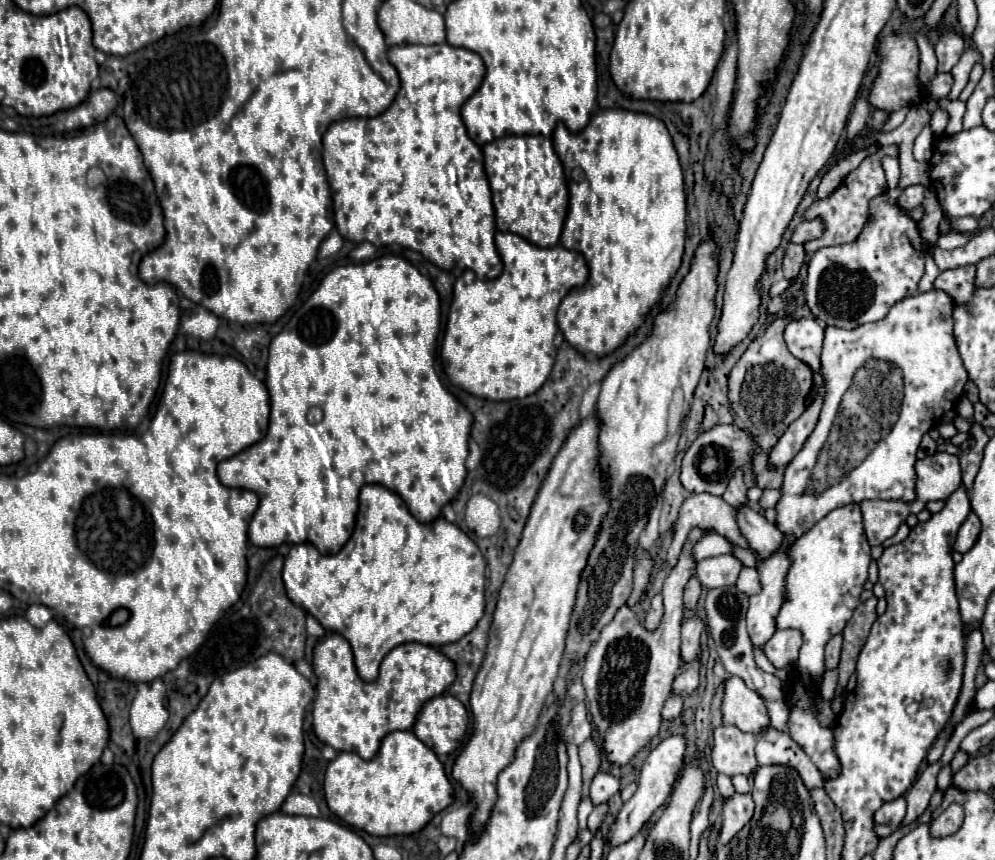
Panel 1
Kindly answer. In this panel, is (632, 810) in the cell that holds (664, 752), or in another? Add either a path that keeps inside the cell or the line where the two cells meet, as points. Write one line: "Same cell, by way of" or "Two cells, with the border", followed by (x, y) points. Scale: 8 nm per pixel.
Same cell, by way of (635, 812)

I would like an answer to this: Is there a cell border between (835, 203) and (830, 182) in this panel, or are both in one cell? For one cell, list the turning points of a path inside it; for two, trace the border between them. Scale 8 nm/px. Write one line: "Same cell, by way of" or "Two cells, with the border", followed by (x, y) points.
Two cells, with the border (816, 198), (822, 199), (832, 194), (852, 170), (855, 170), (869, 155), (879, 152), (882, 144)

